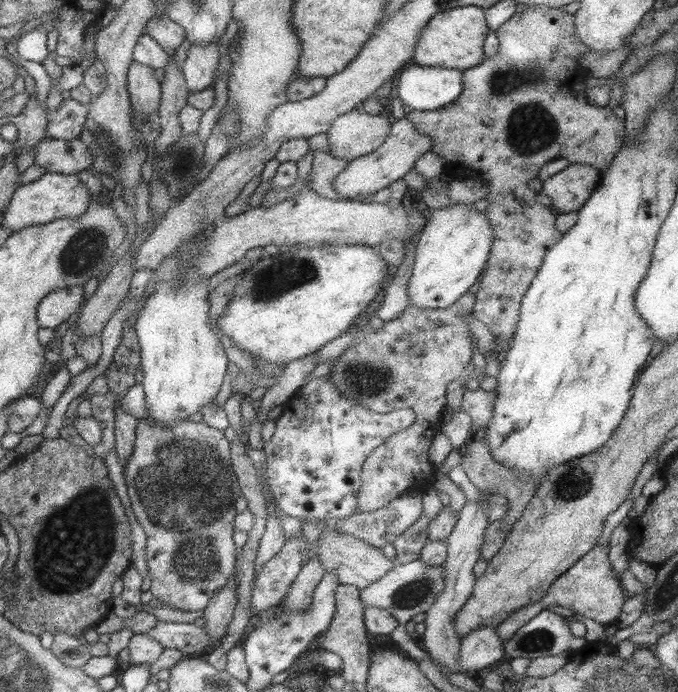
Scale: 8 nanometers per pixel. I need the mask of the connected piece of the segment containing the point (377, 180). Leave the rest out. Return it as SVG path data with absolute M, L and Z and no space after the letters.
M405 118L393 121L383 144L369 154L348 160L345 168L333 179L333 190L341 199L369 197L391 182L402 179L413 168L415 159L431 150L430 139L414 130L413 124Z

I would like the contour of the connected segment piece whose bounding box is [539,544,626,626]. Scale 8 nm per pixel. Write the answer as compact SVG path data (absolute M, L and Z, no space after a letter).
M595 544L589 552L581 556L580 560L577 560L550 585L545 596L542 596L539 601L542 608L562 611L569 615L582 615L602 626L614 625L621 613L626 595L611 569L608 551L608 546Z

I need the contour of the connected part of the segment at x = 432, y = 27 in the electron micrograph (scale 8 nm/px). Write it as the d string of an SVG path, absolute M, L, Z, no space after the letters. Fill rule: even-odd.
M469 5L438 12L419 30L410 60L413 60L413 65L463 72L484 60L483 43L488 32L485 12L481 7Z

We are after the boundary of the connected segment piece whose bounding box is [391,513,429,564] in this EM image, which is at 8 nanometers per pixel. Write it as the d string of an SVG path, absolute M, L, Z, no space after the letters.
M424 513L419 514L419 518L392 541L396 562L408 564L420 558L421 550L429 540L426 531L428 520Z

